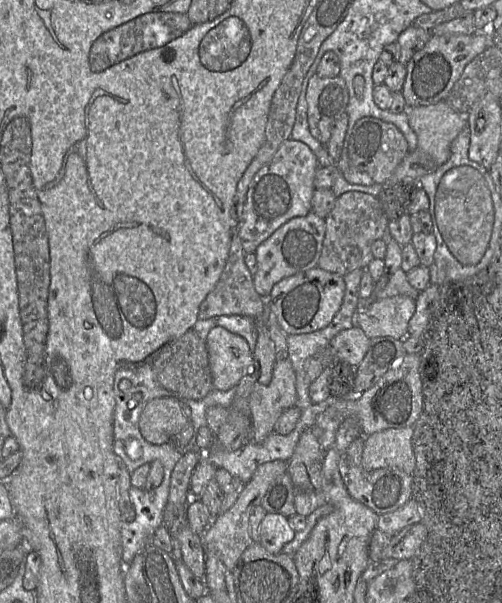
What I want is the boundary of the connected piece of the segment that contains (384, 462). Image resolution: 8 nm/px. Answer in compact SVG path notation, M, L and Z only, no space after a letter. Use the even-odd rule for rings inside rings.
M404 427L387 429L366 436L361 458L363 468L371 471L379 468L396 467L412 475L415 468L415 457L411 443L412 434L412 427Z

